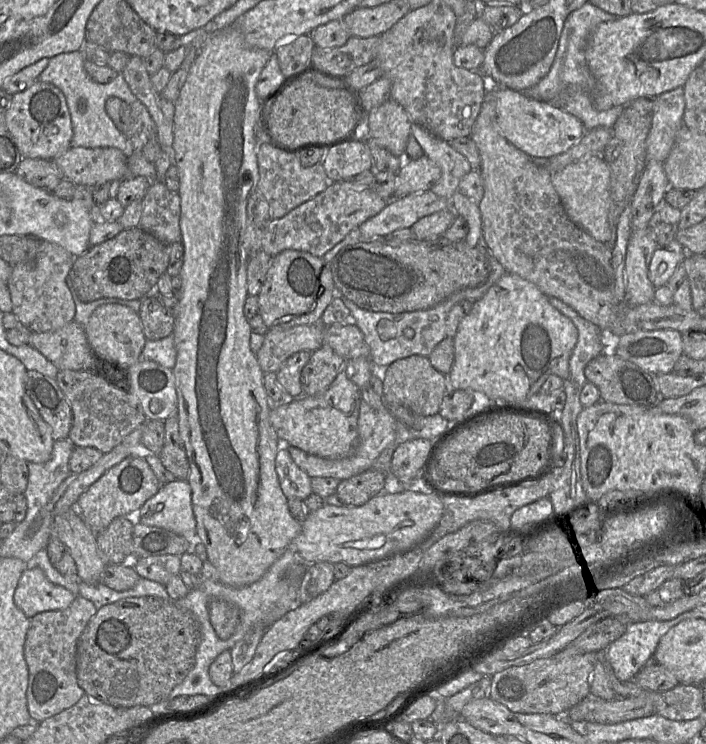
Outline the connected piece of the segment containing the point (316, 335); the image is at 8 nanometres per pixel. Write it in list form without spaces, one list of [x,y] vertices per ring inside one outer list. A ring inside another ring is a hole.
[[[321,322],[297,325],[288,329],[269,329],[256,353],[264,373],[276,373],[283,363],[299,351],[313,352],[323,345],[325,326]]]

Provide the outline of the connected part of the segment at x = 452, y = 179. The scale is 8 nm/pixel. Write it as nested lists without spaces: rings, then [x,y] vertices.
[[[412,122],[411,134],[430,160],[441,169],[440,179],[429,191],[447,200],[458,191],[463,176],[472,170],[467,159],[457,152],[448,141],[443,140],[424,127]]]

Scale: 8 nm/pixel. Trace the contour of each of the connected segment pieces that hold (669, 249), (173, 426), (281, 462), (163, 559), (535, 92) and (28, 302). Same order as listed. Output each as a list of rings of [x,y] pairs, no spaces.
[[[673,240],[669,245],[658,246],[648,266],[648,278],[655,287],[666,285],[677,265],[687,257],[686,249]]]
[[[171,415],[164,421],[164,445],[159,453],[163,466],[171,472],[176,480],[184,481],[189,477],[189,462],[179,434],[177,415]]]
[[[279,439],[278,452],[275,458],[275,471],[287,500],[297,498],[304,501],[313,493],[311,477],[295,464],[287,450],[287,446]]]
[[[161,555],[135,559],[135,572],[141,577],[165,586],[171,577],[180,575],[180,556]]]
[[[589,2],[571,12],[564,22],[558,49],[550,70],[535,86],[523,93],[577,117],[584,125],[586,132],[596,128],[613,127],[623,106],[616,106],[604,111],[599,111],[593,106],[591,94],[595,88],[595,78],[588,68],[585,51],[588,37],[596,26],[619,18],[604,12]]]
[[[40,240],[39,252],[33,262],[13,267],[8,288],[13,305],[12,312],[32,332],[49,332],[74,321],[76,306],[66,283],[76,256],[62,246]]]

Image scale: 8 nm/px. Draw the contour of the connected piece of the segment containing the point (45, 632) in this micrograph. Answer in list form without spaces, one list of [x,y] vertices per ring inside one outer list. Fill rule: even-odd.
[[[76,596],[65,610],[41,612],[30,619],[24,647],[25,661],[29,671],[27,707],[31,718],[40,723],[74,706],[86,693],[79,686],[76,675],[76,652],[78,639],[85,627],[96,614],[97,608],[90,601]]]

